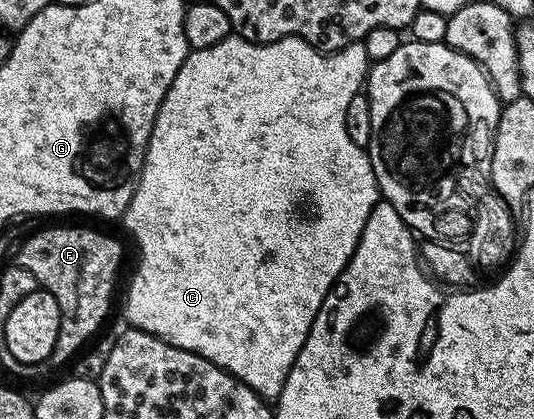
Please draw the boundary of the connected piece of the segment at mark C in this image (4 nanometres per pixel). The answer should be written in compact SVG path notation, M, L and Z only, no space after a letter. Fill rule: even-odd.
M231 34L224 42L216 42L216 46L196 48L187 55L185 62L180 66L180 70L172 82L172 86L168 90L168 94L164 94L164 102L156 114L156 122L152 126L152 134L150 135L148 150L144 158L144 166L138 176L138 185L132 194L130 205L126 207L124 213L126 228L134 235L134 240L138 243L138 252L142 255L142 261L138 264L138 273L135 274L134 281L131 282L130 289L126 292L124 315L129 327L144 330L180 350L192 350L192 354L200 354L200 358L208 358L208 362L212 362L216 366L220 366L228 374L240 378L240 382L244 382L244 386L252 386L252 390L256 390L256 394L260 394L263 400L267 402L277 401L278 396L284 390L284 382L288 378L288 374L308 338L308 330L312 330L312 322L316 318L316 314L320 310L328 290L336 282L336 278L340 278L344 266L348 266L348 262L360 242L360 234L364 230L364 222L368 222L368 214L372 214L372 210L378 205L380 199L378 183L370 165L367 149L356 146L356 142L352 142L352 138L348 138L348 126L344 126L344 110L348 110L348 102L352 102L352 98L363 91L367 71L368 61L366 59L365 43L349 44L348 47L341 48L339 52L327 54L321 52L318 48L312 47L307 40L303 40L300 36L289 36L271 44L253 44L242 39L237 34Z

